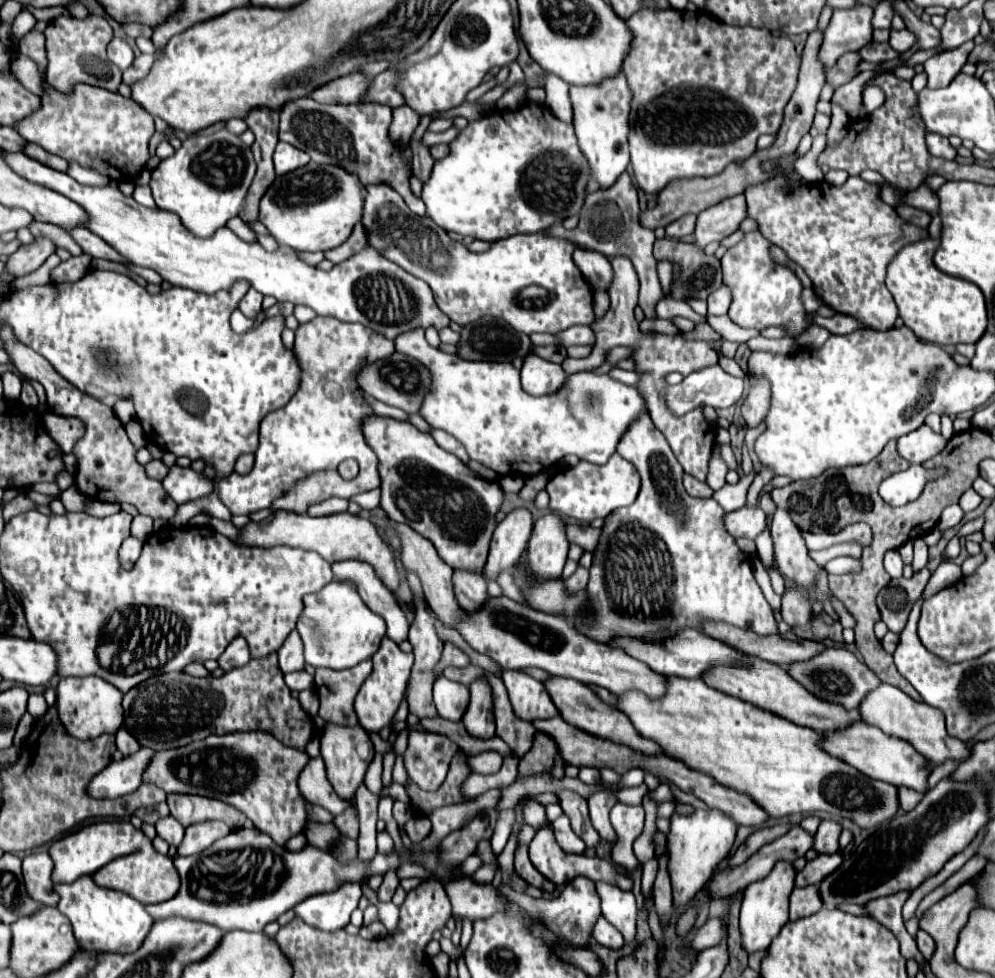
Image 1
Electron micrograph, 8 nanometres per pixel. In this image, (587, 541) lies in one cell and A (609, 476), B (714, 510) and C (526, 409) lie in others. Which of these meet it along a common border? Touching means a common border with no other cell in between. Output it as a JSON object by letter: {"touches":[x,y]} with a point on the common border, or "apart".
{"A":{"touches":[580,522]},"B":{"touches":[598,541]},"C":"apart"}

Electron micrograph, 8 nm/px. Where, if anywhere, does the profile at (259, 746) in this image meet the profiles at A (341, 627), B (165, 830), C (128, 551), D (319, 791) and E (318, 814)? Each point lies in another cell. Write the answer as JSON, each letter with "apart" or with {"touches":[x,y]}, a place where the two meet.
{"A":"apart","B":"apart","C":"apart","D":{"touches":[299,786]},"E":{"touches":[307,811]}}

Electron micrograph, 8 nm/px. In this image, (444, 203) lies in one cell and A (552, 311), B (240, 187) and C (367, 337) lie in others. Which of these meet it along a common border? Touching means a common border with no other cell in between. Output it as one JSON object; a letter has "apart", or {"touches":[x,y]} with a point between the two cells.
{"A":{"touches":[517,234]},"B":"apart","C":"apart"}

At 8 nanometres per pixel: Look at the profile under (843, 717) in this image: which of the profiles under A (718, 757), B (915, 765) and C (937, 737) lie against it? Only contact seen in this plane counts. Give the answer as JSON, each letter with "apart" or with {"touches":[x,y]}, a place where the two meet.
{"A":{"touches":[759,708]},"B":{"touches":[842,729]},"C":{"touches":[860,714]}}

